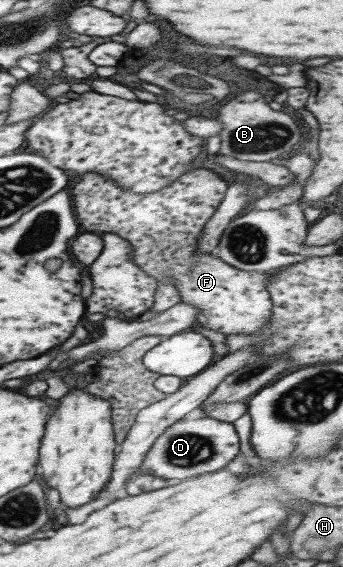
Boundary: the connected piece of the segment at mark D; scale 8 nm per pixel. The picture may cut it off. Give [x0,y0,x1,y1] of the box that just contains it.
[137,417,238,480]

